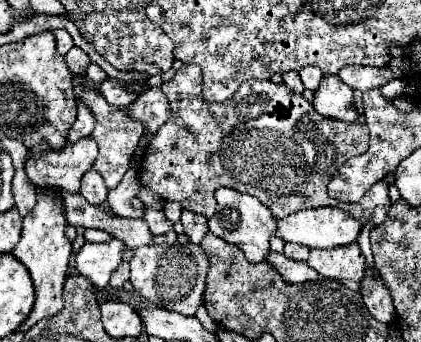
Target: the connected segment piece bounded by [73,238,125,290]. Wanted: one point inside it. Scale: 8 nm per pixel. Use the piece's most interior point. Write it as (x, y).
(97, 261)

